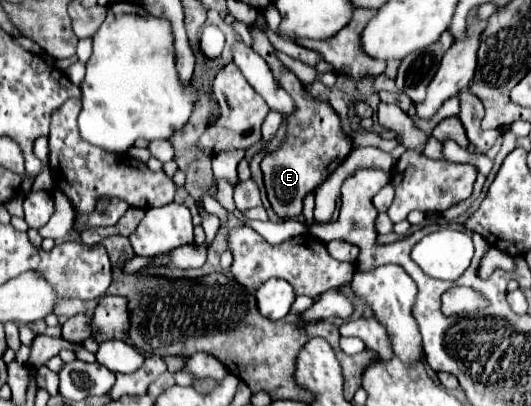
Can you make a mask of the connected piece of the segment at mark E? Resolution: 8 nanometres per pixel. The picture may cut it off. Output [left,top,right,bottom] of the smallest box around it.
[251,29,353,219]

